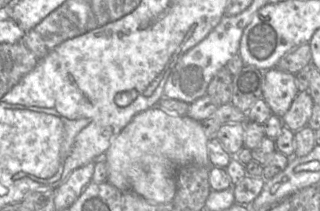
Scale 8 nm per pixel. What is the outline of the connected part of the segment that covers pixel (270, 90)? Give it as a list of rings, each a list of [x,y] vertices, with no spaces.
[[[277,67],[265,71],[262,99],[273,115],[282,118],[298,93],[295,75]]]

